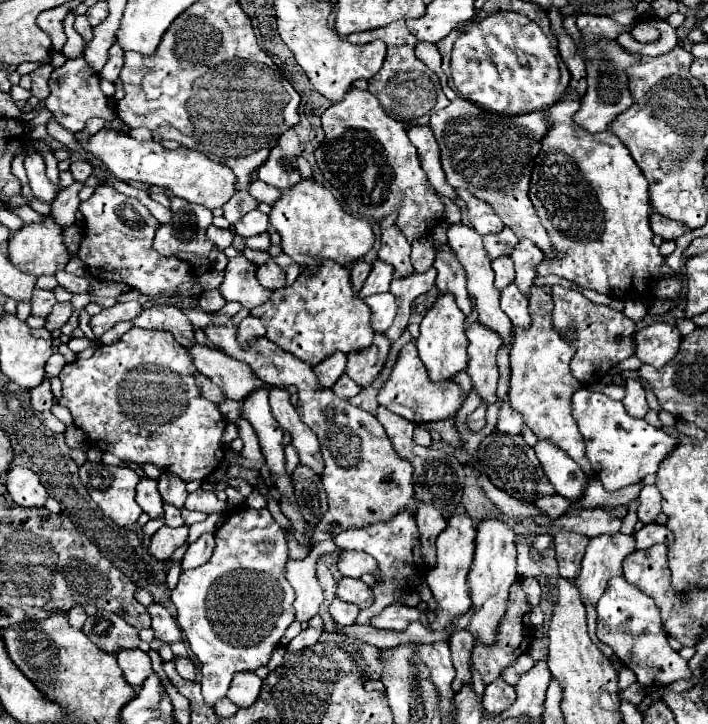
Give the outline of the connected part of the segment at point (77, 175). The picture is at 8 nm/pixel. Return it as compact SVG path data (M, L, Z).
M73 162L69 170L71 170L73 178L79 180L79 182L85 182L91 176L91 172L93 172L93 168L91 168L89 162Z

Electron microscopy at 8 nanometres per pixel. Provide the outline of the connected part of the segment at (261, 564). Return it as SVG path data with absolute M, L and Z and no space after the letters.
M239 506L229 512L225 524L215 532L215 550L211 558L203 566L181 572L171 600L177 606L177 624L201 662L201 694L209 706L225 698L235 672L267 666L271 652L279 646L287 626L295 620L295 594L283 574L287 558L289 550L283 528L273 520L271 512L267 508L255 510L251 506Z

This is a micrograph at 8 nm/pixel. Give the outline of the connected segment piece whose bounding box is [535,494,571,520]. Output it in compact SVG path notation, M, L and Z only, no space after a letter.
M549 494L549 496L545 496L545 498L539 498L539 500L535 500L535 506L537 508L541 508L543 512L547 512L547 516L549 518L559 518L567 508L569 508L569 504L571 502L567 502L563 496L559 496L559 494Z

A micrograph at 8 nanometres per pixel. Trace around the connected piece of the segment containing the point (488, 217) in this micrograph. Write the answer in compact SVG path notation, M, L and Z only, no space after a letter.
M457 190L457 196L467 202L469 222L479 234L491 234L503 230L501 218L495 214L495 210L491 210L491 206L487 206L487 202L475 198L469 190Z

